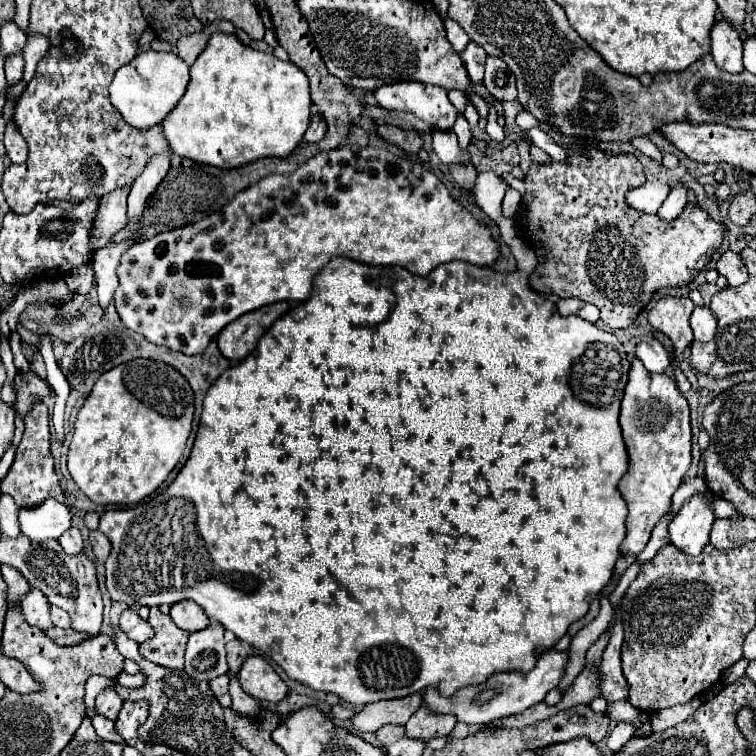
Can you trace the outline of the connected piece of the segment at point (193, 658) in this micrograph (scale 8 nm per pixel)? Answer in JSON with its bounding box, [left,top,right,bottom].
[184,623,228,681]

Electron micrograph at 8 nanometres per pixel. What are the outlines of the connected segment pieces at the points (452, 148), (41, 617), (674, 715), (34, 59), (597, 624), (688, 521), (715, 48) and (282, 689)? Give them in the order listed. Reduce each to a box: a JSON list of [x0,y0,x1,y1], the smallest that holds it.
[[432,131,470,165],[22,587,54,631],[652,697,700,731],[22,33,50,83],[560,599,612,691],[668,491,714,555],[710,21,742,73],[238,655,288,703]]

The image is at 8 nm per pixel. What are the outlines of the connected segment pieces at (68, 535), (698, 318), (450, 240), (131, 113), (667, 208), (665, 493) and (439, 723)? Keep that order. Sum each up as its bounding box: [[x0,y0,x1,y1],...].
[[58,527,82,555],[690,307,716,343],[114,143,500,355],[110,51,188,129],[656,183,688,223],[618,359,692,555],[406,707,456,739]]

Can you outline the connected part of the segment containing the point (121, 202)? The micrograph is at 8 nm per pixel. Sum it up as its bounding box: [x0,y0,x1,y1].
[92,187,130,249]

